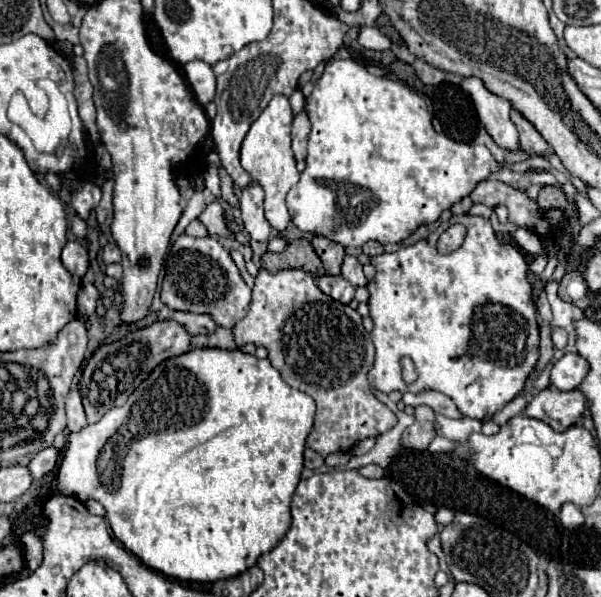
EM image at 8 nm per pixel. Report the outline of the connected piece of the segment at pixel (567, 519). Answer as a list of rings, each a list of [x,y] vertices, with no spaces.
[[[565,504],[561,508],[561,512],[559,512],[559,522],[563,524],[563,528],[573,530],[573,528],[579,528],[585,522],[585,518],[583,518],[583,514],[581,514],[581,510],[577,506]]]

